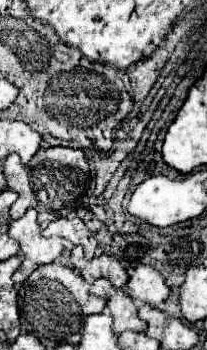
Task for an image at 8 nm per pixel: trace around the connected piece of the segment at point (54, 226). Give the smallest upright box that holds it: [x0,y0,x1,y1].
[41,217,97,259]

